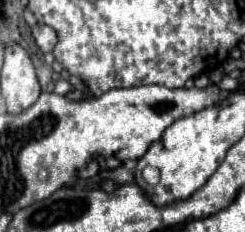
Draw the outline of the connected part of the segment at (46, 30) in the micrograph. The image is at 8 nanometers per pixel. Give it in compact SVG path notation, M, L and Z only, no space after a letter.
M37 24L31 28L33 32L33 38L37 42L37 46L41 48L41 52L49 52L53 50L55 42L57 42L57 34L55 30L51 30L51 26L45 26L45 24Z

